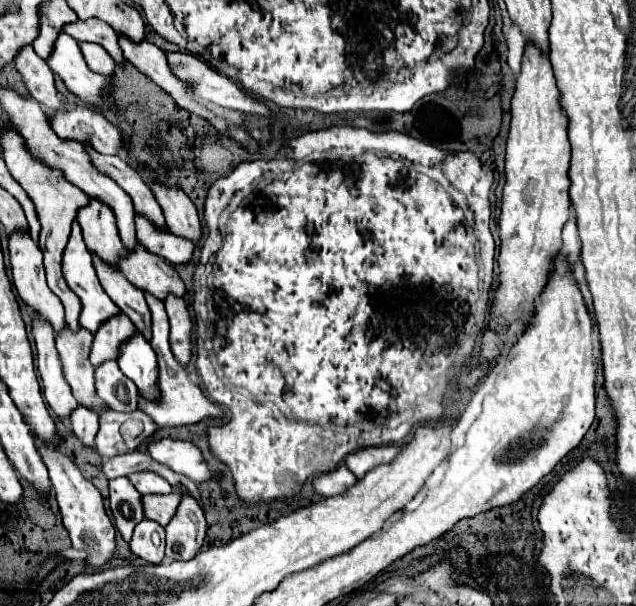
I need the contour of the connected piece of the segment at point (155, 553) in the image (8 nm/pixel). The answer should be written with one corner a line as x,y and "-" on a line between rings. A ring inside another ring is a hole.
144,519
134,529
130,549
134,551
134,555
142,557
148,563
154,563
154,565
162,563
162,559
164,559
164,527
150,521
150,519
-
152,535
160,537
160,545
156,545
152,541

